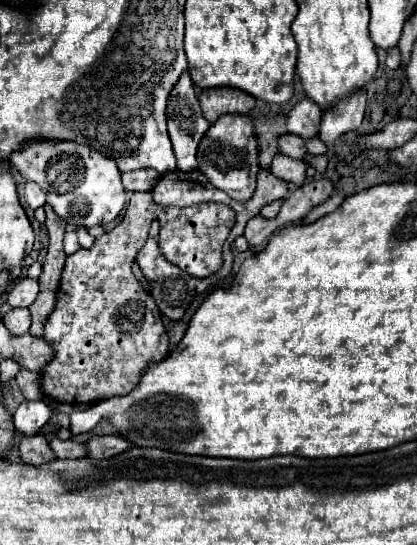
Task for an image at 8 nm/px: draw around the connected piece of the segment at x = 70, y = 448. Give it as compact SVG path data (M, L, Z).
M53 439L51 443L51 449L55 451L55 455L59 459L81 459L81 457L87 457L87 447L85 443L77 443L77 441L61 441L61 439Z

